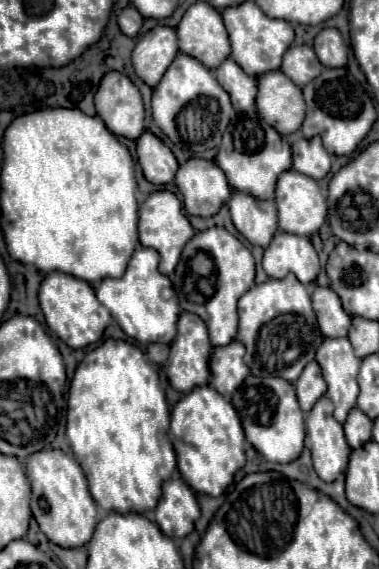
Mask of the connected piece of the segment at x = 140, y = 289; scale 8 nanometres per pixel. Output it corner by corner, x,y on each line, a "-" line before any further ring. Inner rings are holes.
137,248
121,278
103,278
97,288
97,300
109,310
121,330
141,344
171,342
175,338
175,324
181,314
171,280
157,270
159,252
153,248

